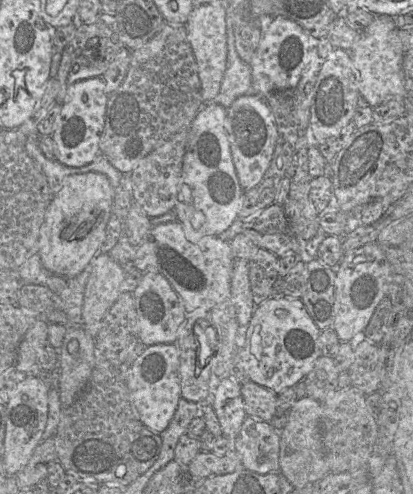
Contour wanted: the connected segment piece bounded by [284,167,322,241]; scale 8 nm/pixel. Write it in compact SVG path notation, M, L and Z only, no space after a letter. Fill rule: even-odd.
M299 167L291 178L290 191L284 205L290 226L301 241L308 241L318 232L322 232L319 214L309 196L311 179L309 172L304 172Z

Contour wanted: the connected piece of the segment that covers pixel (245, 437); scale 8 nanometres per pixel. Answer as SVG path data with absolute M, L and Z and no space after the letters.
M246 416L234 439L243 468L258 474L280 473L280 432L269 422Z

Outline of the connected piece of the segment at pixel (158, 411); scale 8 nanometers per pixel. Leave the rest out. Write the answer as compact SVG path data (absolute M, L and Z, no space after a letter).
M176 343L155 344L146 348L130 366L128 392L138 419L157 434L164 432L182 397L179 350Z

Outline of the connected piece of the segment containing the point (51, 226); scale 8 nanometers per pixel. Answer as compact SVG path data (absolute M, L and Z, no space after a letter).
M102 173L73 174L64 179L63 186L53 196L40 227L38 253L47 270L72 279L87 268L105 239L113 197L114 189Z

